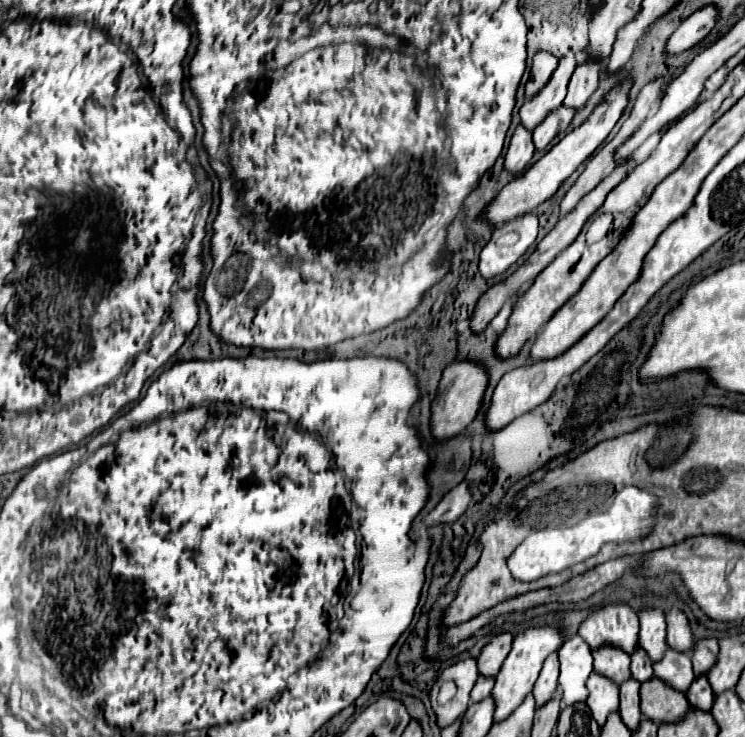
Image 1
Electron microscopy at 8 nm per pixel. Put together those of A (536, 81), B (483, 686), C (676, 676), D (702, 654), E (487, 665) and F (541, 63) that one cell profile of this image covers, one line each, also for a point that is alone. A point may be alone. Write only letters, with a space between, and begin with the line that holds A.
A F
B
C
D
E

